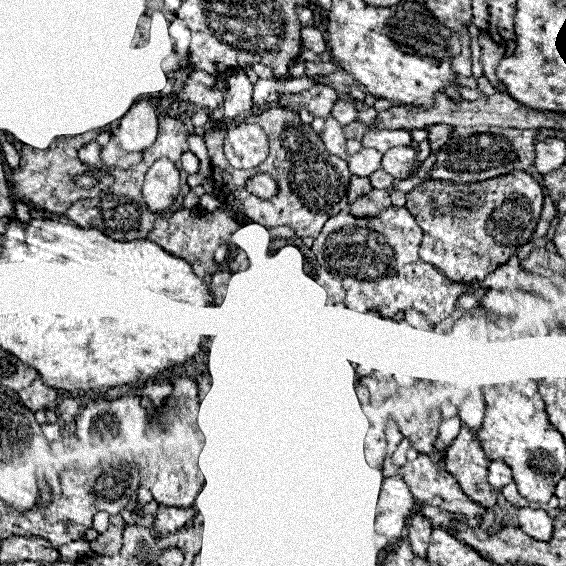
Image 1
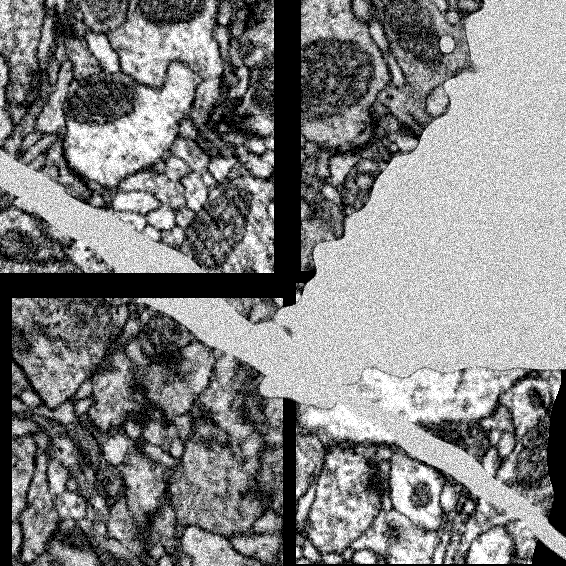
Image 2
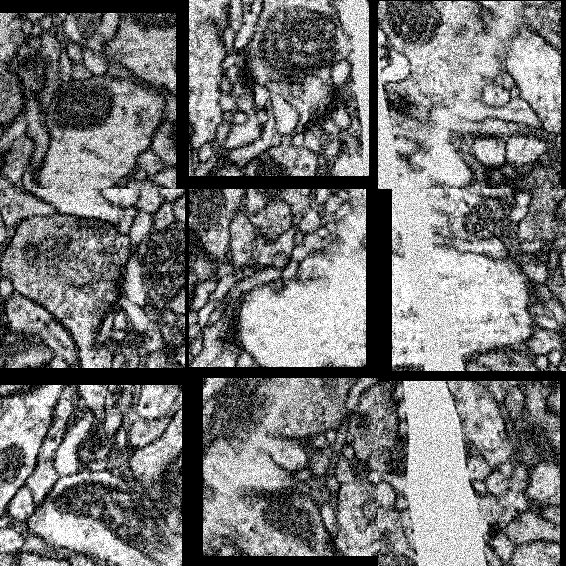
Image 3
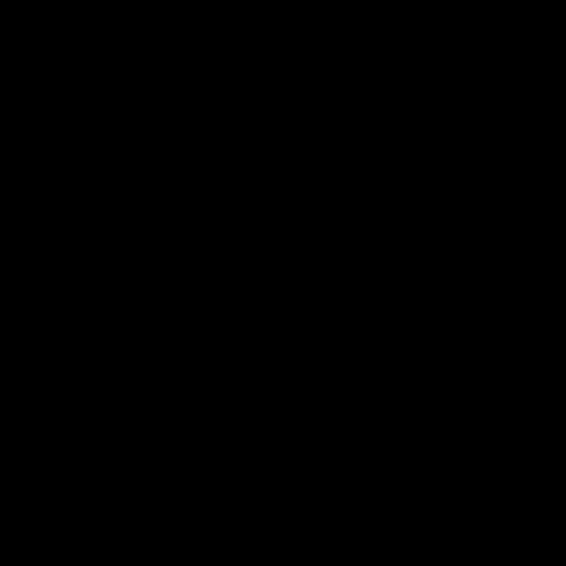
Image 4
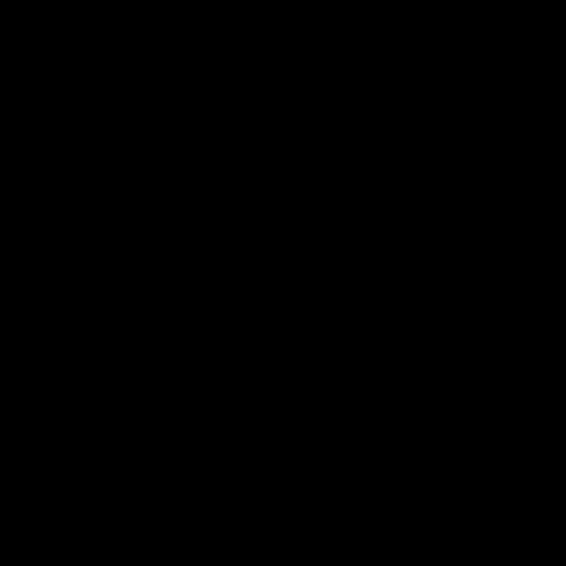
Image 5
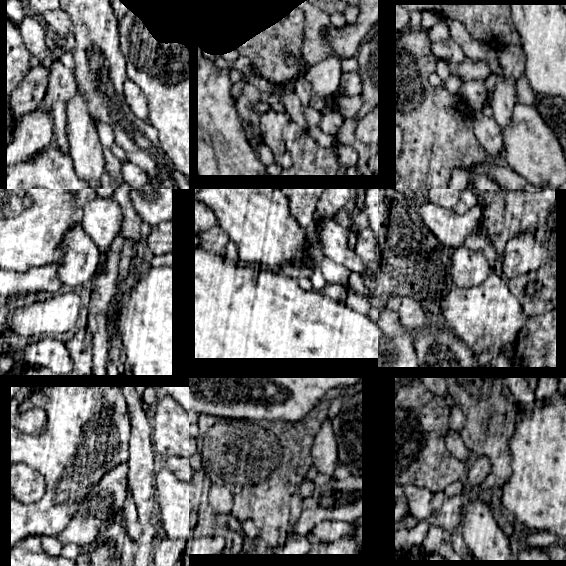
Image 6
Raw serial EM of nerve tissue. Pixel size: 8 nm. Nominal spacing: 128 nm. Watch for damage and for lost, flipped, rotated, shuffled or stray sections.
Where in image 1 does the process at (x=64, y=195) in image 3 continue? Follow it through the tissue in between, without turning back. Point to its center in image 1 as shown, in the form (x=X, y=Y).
(x=396, y=162)

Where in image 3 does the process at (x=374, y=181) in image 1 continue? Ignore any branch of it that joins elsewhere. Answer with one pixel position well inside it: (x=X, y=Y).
(x=143, y=223)

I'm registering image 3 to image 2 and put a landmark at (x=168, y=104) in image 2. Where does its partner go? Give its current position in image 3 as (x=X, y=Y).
(x=160, y=99)

